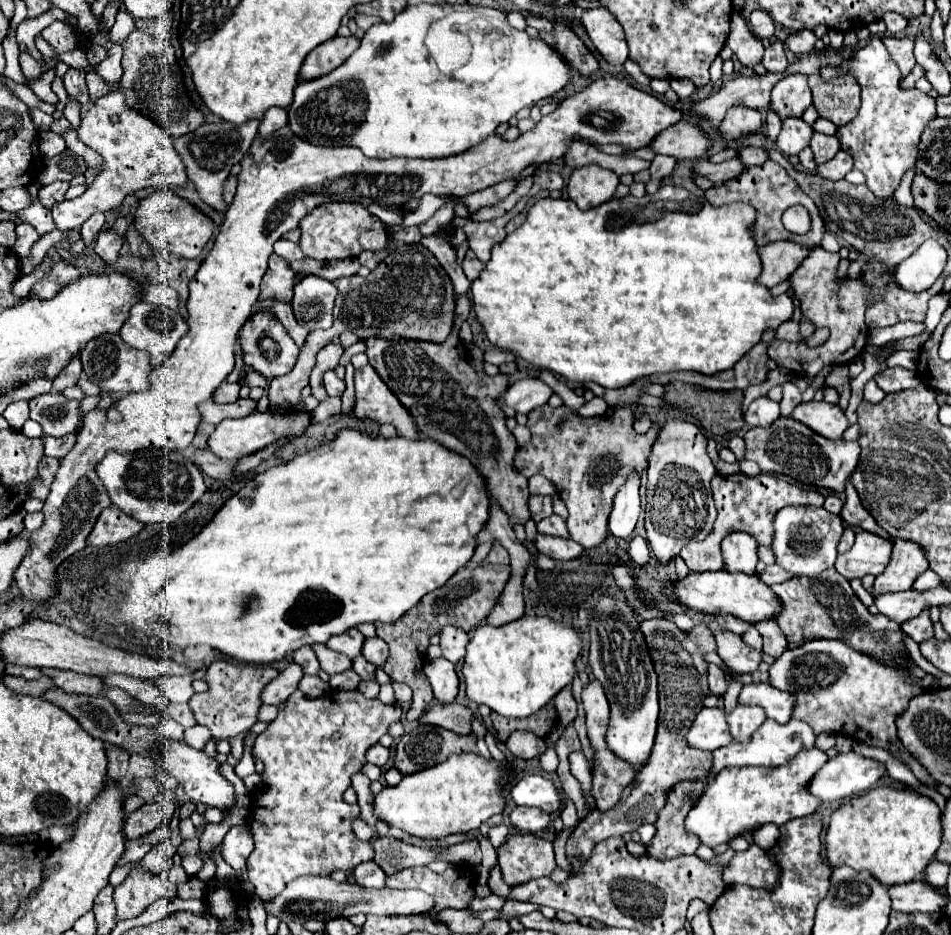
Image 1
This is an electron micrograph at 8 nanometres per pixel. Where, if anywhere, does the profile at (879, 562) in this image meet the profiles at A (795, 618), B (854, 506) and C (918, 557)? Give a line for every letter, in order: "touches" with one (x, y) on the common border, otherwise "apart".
A: touches (841, 574)
B: touches (875, 533)
C: touches (889, 560)

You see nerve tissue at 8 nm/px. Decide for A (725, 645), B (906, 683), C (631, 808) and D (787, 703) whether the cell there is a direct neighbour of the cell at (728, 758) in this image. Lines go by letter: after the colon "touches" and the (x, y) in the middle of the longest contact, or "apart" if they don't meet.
A: apart
B: touches (806, 723)
C: touches (712, 761)
D: touches (777, 721)

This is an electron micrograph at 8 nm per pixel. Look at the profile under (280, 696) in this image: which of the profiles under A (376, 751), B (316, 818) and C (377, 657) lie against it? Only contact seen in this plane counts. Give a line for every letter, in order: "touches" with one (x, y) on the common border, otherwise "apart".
A: apart
B: touches (287, 697)
C: apart

